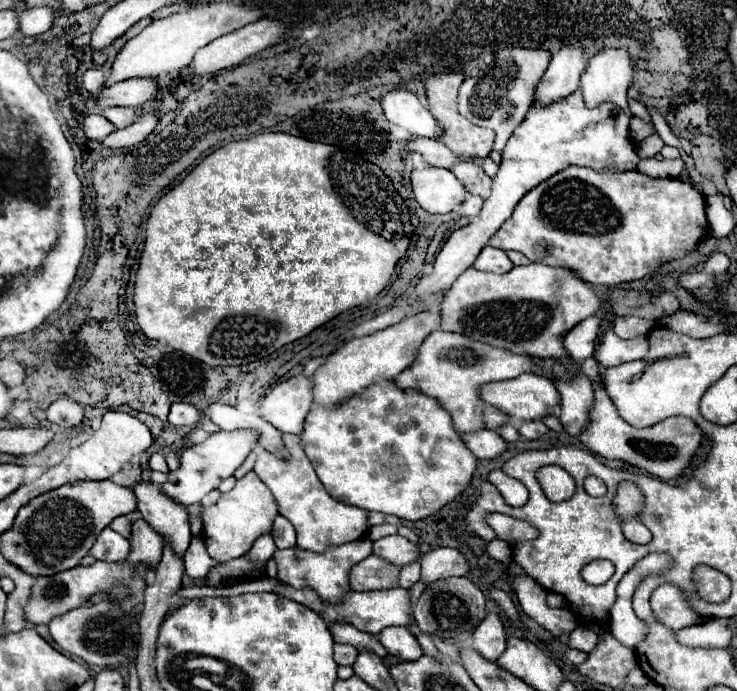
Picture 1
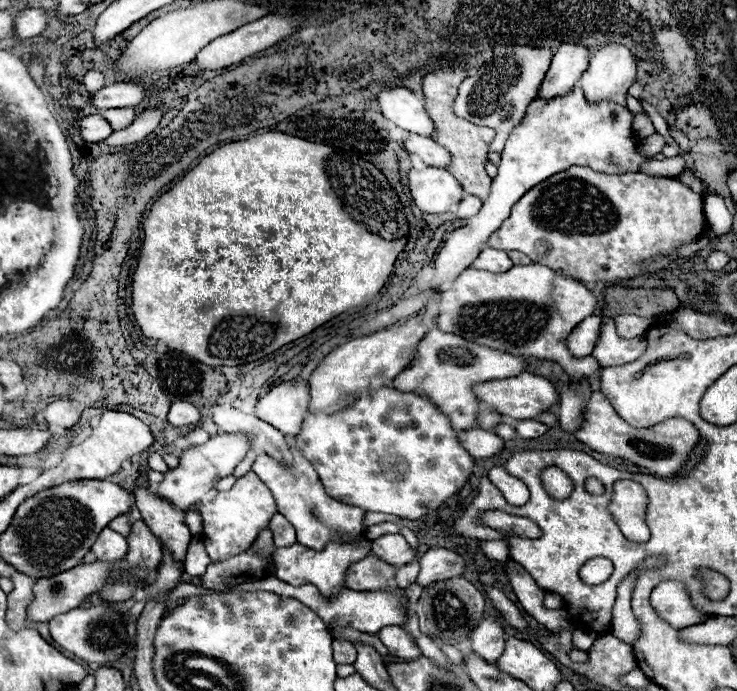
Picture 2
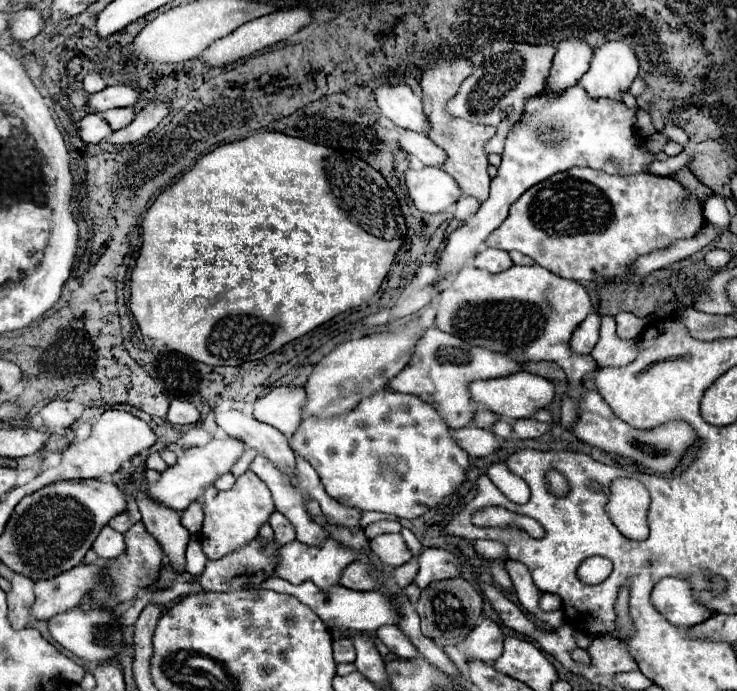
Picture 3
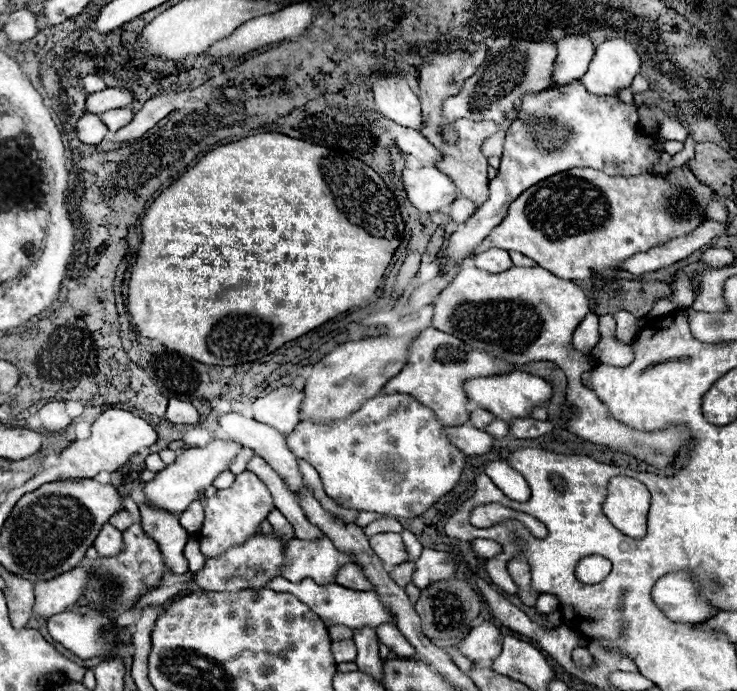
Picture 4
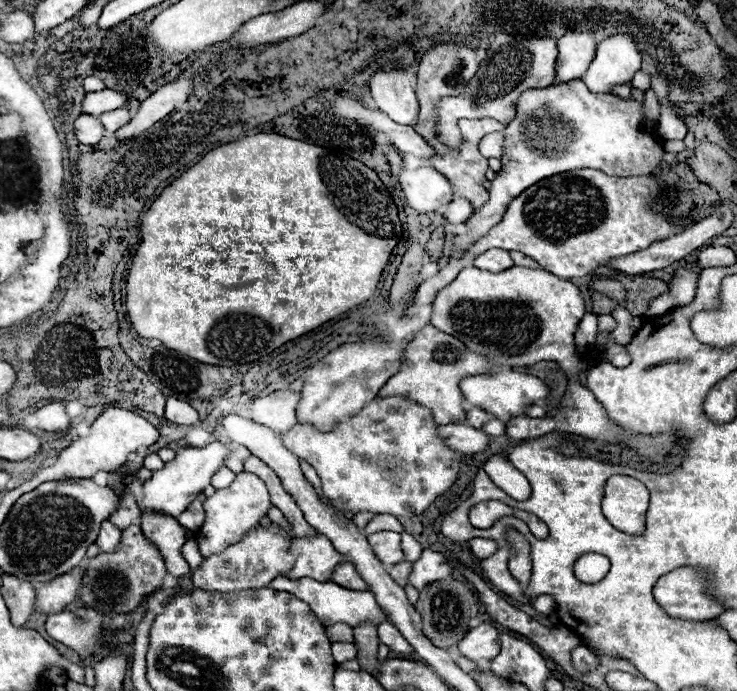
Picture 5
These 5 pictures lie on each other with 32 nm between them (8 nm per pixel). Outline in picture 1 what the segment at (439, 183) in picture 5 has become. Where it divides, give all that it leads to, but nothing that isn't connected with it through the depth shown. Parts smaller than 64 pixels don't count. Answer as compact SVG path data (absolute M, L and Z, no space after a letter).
M424 168L410 174L418 204L430 214L450 214L466 200L468 190L446 168Z

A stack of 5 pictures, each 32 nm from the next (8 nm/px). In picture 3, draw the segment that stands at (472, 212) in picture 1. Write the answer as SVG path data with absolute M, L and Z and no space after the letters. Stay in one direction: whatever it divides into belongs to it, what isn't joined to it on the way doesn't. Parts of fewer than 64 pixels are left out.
M462 196L458 202L456 202L456 210L454 210L454 216L458 220L466 220L468 216L476 214L480 208L480 202L478 200L472 200L472 196Z

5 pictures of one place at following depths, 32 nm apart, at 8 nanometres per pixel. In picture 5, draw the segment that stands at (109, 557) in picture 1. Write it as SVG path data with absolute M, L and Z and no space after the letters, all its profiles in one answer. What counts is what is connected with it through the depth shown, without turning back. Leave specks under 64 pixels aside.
M106 520L106 522L102 524L100 534L98 534L98 540L96 540L100 552L104 552L104 554L116 552L118 544L120 544L120 534L122 534L122 530L118 530L114 524L110 524L110 522Z

